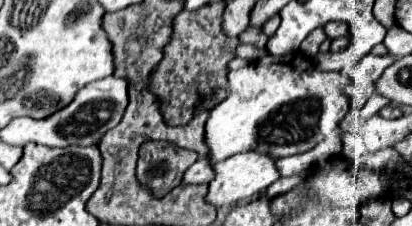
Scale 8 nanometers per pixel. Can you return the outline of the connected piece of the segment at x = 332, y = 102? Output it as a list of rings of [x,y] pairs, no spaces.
[[[303,52],[285,58],[259,58],[241,70],[229,72],[227,82],[229,94],[211,110],[205,126],[211,166],[239,152],[259,152],[271,158],[307,152],[333,132],[349,110],[349,98],[341,90],[347,84],[343,74],[319,72]]]

